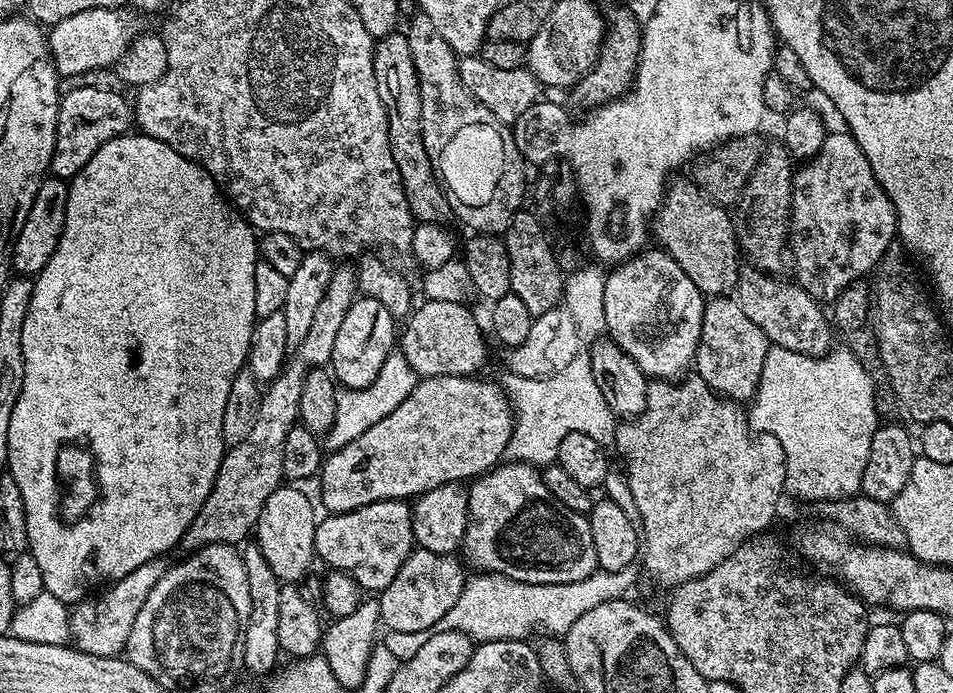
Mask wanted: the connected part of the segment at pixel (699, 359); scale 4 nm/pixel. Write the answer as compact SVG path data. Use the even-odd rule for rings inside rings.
M731 295L713 296L705 303L702 334L694 361L695 375L701 376L719 396L735 402L748 402L758 390L762 366L769 350L768 339L757 324L742 311Z

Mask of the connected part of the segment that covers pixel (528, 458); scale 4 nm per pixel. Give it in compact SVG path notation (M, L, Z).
M570 362L565 369L544 379L526 378L509 375L506 391L514 405L514 427L508 443L507 459L512 462L527 462L533 466L547 466L556 463L558 446L566 434L581 432L590 434L594 442L598 442L605 450L611 449L616 442L616 426L618 417L606 406L606 398L602 398L602 390L598 390L598 382L594 382L594 374L588 376L590 364L574 364Z

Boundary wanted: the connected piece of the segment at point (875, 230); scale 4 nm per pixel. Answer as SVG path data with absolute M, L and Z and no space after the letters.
M848 132L827 133L820 152L801 163L794 172L790 256L796 259L795 283L815 300L834 302L852 283L875 269L896 236L896 211L878 178L874 178L874 170L866 154L862 154L862 146Z

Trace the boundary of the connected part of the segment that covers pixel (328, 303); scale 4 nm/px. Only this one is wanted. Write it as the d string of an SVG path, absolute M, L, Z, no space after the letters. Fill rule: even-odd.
M333 267L330 286L326 286L326 294L310 322L310 331L306 338L302 338L302 342L291 349L284 361L284 369L270 381L261 395L250 434L225 451L218 478L214 478L214 486L206 502L202 502L202 510L198 510L194 522L190 522L186 534L180 540L179 547L185 548L185 553L198 552L208 544L236 546L249 539L266 500L284 480L282 449L286 443L286 434L298 422L298 398L302 398L302 382L306 382L306 374L311 368L327 365L331 361L334 342L346 318L346 310L350 310L357 298L355 267Z

